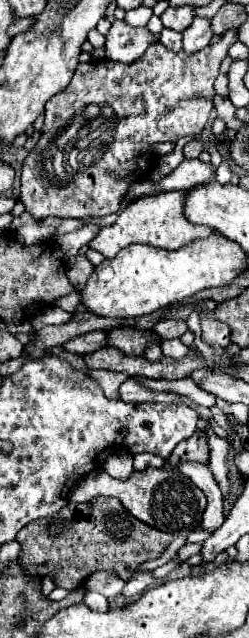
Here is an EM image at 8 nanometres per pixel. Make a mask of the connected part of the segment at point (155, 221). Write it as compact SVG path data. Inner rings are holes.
M161 192L155 196L143 196L131 202L121 214L119 220L107 228L101 228L99 234L89 242L89 248L101 252L105 258L115 258L119 250L131 244L151 244L157 248L177 250L191 240L209 238L213 230L209 226L195 226L183 218L183 194L181 192Z

